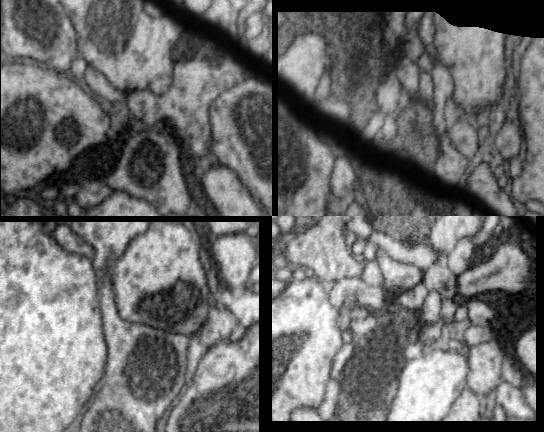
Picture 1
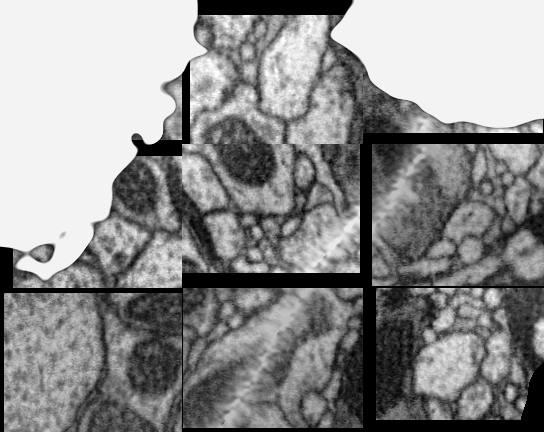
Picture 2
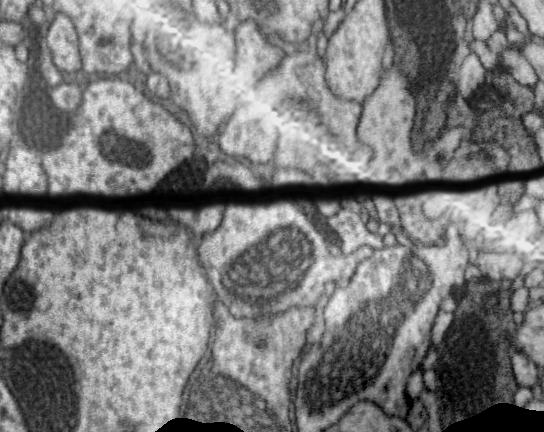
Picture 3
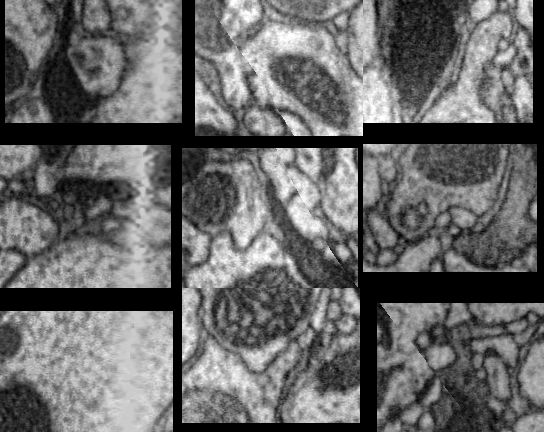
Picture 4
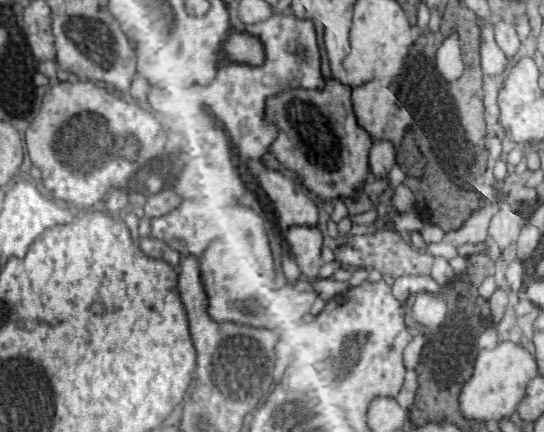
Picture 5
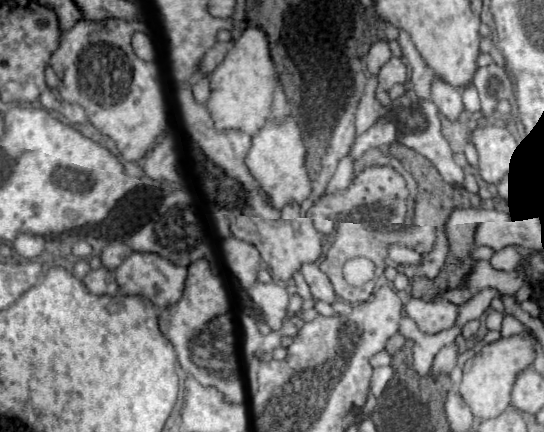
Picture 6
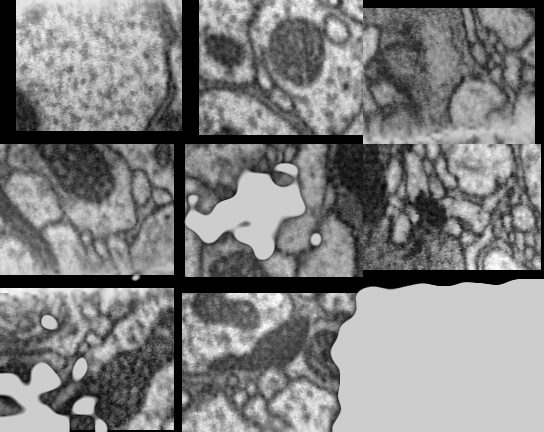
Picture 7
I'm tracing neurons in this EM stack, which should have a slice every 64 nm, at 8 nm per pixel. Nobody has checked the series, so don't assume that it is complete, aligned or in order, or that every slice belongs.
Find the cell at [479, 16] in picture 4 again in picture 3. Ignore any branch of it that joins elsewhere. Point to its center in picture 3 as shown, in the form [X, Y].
[485, 23]

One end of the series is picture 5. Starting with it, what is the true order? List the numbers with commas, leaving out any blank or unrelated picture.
5, 1, 2, 7, 3, 6, 4

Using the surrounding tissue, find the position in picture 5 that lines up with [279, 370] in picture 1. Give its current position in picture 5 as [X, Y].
[355, 361]

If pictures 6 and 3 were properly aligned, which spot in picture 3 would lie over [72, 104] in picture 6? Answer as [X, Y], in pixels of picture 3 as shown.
[153, 72]

